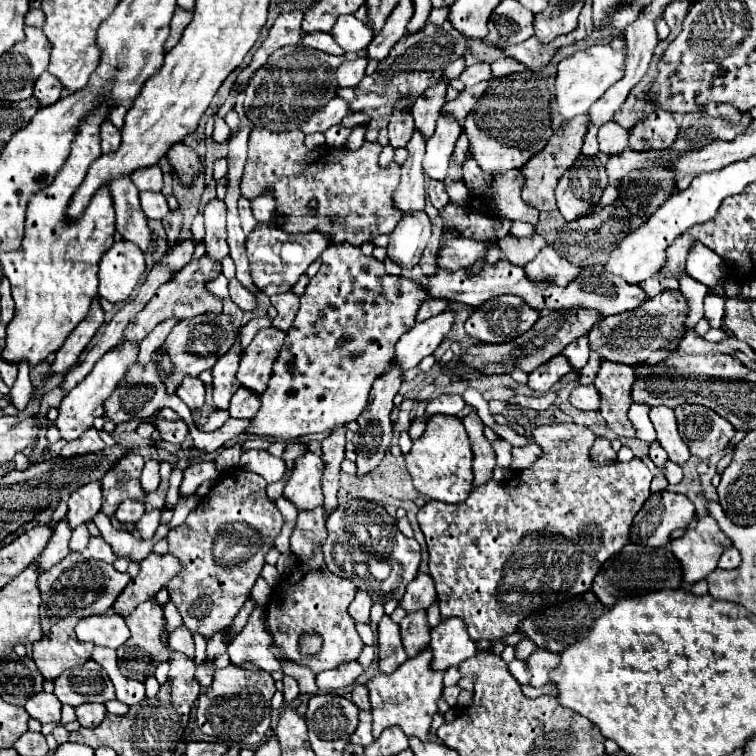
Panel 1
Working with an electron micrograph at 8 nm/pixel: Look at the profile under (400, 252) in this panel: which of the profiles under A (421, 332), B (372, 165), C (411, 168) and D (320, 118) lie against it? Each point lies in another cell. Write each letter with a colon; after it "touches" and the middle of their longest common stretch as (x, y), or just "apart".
A: apart
B: touches (396, 225)
C: touches (413, 212)
D: apart

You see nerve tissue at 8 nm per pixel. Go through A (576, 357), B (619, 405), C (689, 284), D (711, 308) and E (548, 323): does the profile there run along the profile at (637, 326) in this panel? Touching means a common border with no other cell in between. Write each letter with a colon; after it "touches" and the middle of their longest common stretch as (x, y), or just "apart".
A: touches (588, 343)
B: touches (617, 362)
C: touches (687, 304)
D: apart
E: touches (593, 326)

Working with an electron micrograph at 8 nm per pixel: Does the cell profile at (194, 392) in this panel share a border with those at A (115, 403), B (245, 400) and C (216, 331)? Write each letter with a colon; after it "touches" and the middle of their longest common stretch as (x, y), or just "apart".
A: touches (182, 401)
B: apart
C: touches (184, 378)

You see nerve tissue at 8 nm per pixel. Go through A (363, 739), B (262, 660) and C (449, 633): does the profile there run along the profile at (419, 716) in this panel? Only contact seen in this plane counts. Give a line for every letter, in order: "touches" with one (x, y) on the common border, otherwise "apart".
A: touches (371, 731)
B: apart
C: touches (431, 660)

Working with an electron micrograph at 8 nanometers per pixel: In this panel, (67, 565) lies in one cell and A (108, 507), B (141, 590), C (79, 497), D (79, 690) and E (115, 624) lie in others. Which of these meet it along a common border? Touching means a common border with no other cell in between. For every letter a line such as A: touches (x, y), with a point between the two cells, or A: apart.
A: apart
B: touches (119, 594)
C: apart
D: touches (65, 670)
E: touches (86, 617)

